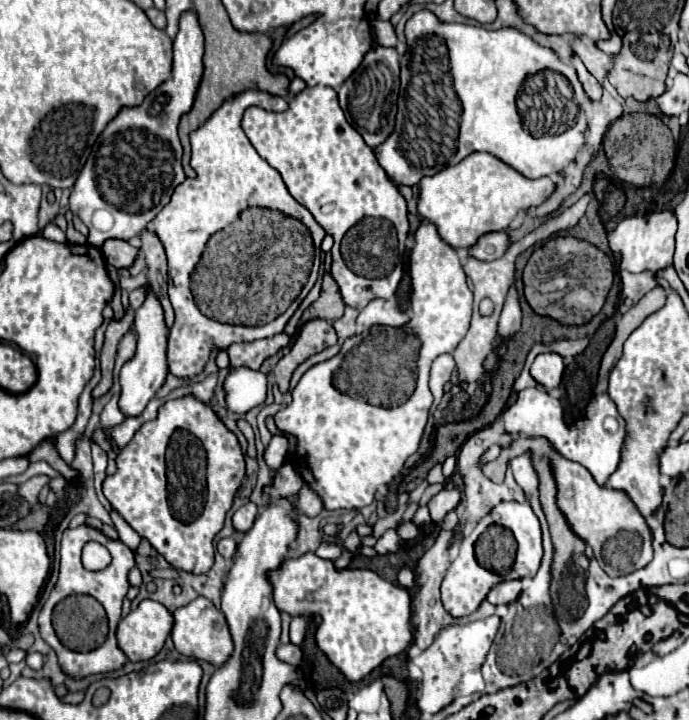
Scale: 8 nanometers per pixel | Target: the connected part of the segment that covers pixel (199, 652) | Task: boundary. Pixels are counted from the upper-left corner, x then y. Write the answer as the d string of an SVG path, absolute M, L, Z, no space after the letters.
M197 597L189 601L187 605L173 611L173 627L171 627L171 639L175 643L175 649L191 659L203 659L213 663L215 667L221 667L225 663L225 657L233 653L233 641L229 637L229 627L225 625L223 613L205 597Z

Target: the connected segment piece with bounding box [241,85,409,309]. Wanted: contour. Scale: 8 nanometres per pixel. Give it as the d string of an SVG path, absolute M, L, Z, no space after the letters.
M315 85L305 87L289 101L289 109L283 113L265 111L261 107L249 107L243 113L243 131L257 149L257 153L275 167L289 193L311 211L315 221L335 239L331 275L339 285L343 301L349 307L363 309L377 297L391 297L403 275L403 253L405 239L409 233L407 205L397 185L389 181L385 169L379 165L373 149L363 137L347 123L343 109L339 107L337 93L333 87Z

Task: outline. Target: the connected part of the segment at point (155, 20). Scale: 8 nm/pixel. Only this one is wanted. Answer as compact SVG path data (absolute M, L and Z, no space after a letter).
M151 7L151 9L147 9L145 13L147 13L149 21L151 21L151 23L153 23L157 29L165 29L165 25L167 25L167 19L165 19L165 13L163 13L163 11L159 11L159 9Z

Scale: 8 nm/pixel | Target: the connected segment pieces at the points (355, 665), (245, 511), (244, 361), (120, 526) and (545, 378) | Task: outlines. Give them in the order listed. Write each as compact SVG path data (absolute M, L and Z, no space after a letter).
M305 553L299 559L283 559L283 563L267 571L267 579L273 587L273 600L281 612L286 612L291 617L297 615L319 615L322 617L321 625L317 629L317 647L329 657L329 661L349 679L361 681L369 675L375 667L379 667L387 657L399 655L405 647L413 641L411 629L411 593L409 589L397 587L377 573L369 569L350 569L335 571L331 561L321 561L313 557L313 553Z
M247 503L247 505L239 507L239 509L235 511L235 515L233 515L233 525L235 525L235 529L237 529L239 533L247 533L247 531L253 527L253 521L255 521L257 513L259 513L259 509L257 509L255 503Z
M279 333L275 337L251 341L251 343L233 343L227 347L227 355L231 359L231 367L259 369L267 357L275 355L279 349L287 345L289 345L289 337L285 333Z
M111 511L111 519L113 519L113 523L115 523L115 529L117 529L117 533L119 533L119 539L129 547L129 549L137 549L137 545L139 545L139 535L123 521L123 517L117 513L117 511Z
M541 353L535 357L531 365L531 375L537 383L541 383L547 391L555 389L562 381L565 365L561 355L557 353Z

